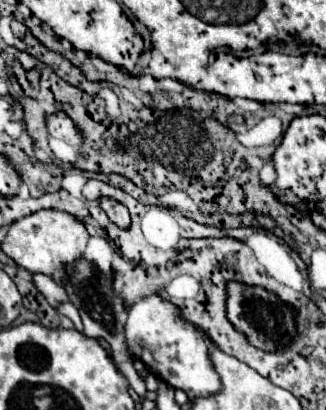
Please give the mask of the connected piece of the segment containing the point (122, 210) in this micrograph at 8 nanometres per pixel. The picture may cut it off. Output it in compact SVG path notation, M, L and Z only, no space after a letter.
M102 196L100 198L100 208L108 214L108 218L118 224L120 228L128 228L130 226L130 212L124 204L120 204L118 200L114 198L108 198L108 196Z

